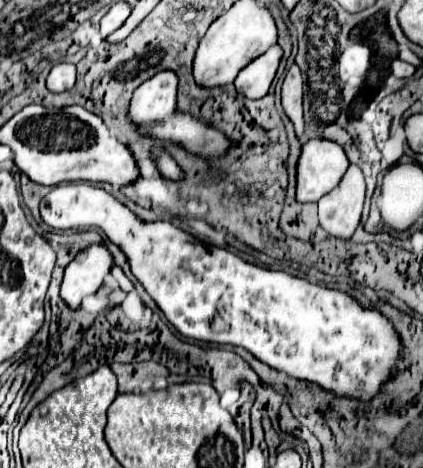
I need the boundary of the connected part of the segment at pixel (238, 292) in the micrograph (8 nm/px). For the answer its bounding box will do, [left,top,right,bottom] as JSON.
[41,183,403,401]

